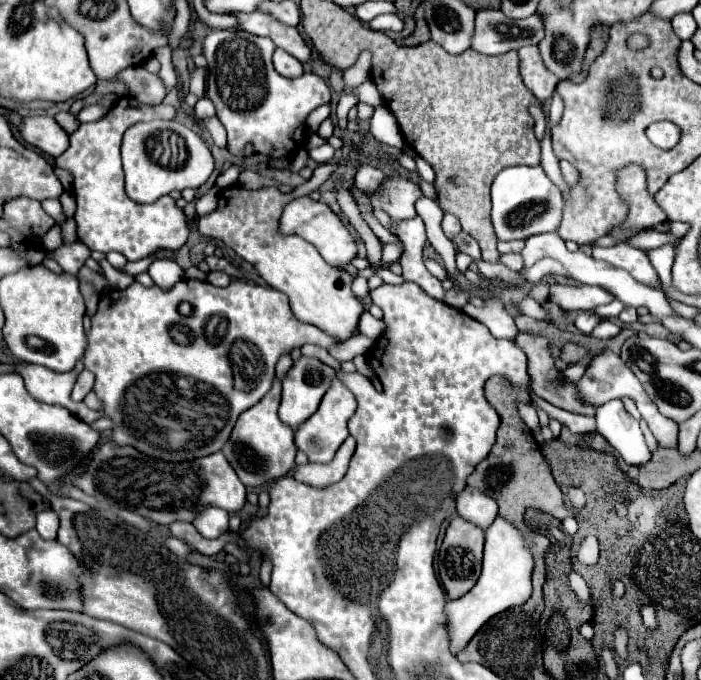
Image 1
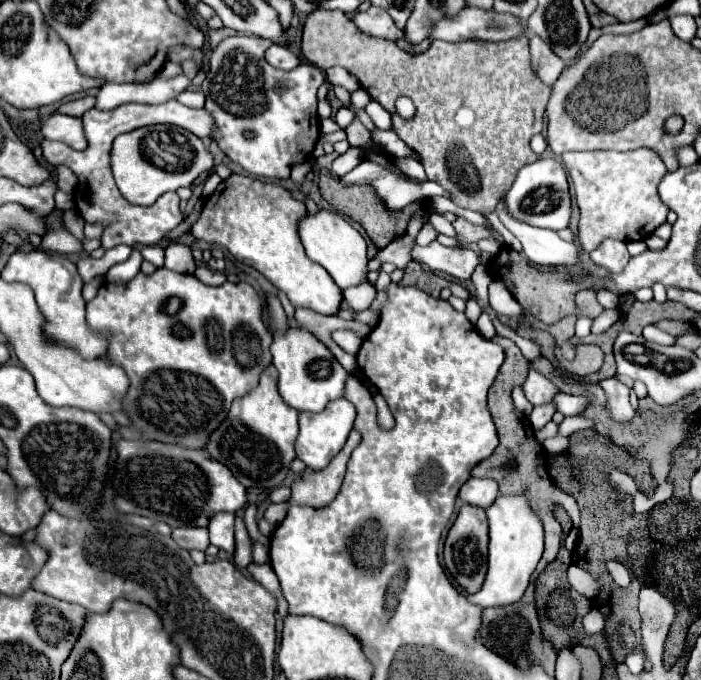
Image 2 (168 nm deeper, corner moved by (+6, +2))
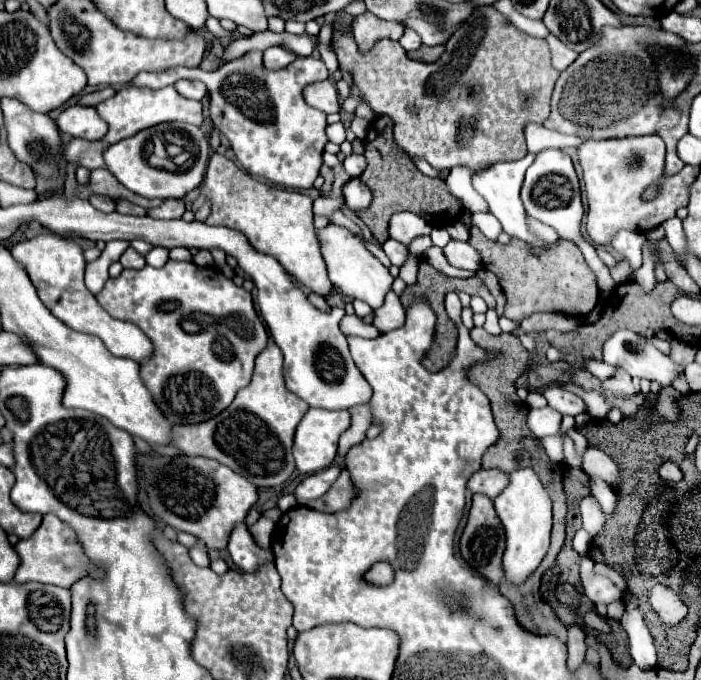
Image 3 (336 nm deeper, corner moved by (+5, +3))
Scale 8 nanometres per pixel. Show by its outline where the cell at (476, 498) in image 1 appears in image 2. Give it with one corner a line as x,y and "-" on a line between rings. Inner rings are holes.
469,478
459,490
459,498
465,504
479,506
479,508
489,508
495,502
497,494
499,494
497,482
487,478

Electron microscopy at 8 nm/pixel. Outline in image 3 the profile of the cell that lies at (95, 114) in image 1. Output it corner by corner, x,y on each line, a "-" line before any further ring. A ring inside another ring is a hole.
250,51
234,61
224,63
218,71
200,71
200,69
188,69
188,67
172,67
166,71
154,71
154,73
140,73
134,77
132,85
136,87
150,87
150,89
162,89
166,85
174,85
178,79
198,79
208,87
210,93
210,119
218,123
218,129
222,131
224,137
228,137
238,161
250,175
266,177
276,185
282,187
294,187
294,189
310,189
312,183
316,181
320,167
322,167
322,153
328,143
326,135
326,113
320,109
310,107
304,97
304,85
314,83
314,81
324,81
328,79
326,65
320,59
314,57
296,57
294,63
280,71
270,71
262,65
262,53
260,51

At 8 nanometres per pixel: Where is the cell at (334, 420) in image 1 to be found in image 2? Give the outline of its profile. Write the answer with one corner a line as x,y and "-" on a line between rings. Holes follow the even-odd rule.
337,398
327,404
327,408
319,414
309,414
301,412
299,414
299,436
295,442
297,458
303,460
311,470
321,470
325,468
333,456
343,448
355,420
355,406
343,398

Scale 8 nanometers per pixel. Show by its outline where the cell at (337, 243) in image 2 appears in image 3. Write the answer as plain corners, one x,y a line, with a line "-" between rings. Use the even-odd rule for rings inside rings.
334,223
320,229
318,239
322,245
322,255
324,255
324,261
328,267
328,277
332,281
332,285
338,287
344,295
368,303
372,309
382,307
386,293
392,289
394,277
370,251
366,251
362,241
356,235
352,235
348,229
338,227

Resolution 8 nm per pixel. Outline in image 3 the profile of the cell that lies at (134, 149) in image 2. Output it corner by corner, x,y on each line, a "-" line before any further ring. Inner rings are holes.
162,123
162,125
154,125
150,129
142,129
138,131
134,137
122,139
114,145
108,145
104,151
104,161
106,161
106,169
130,191
154,199
182,199
186,193
190,193
192,189
196,189
206,173
206,165
208,165
208,157
210,157
210,145
206,139
206,133
196,127
196,125
188,125
188,123
-
172,157
178,157
178,163
172,163

